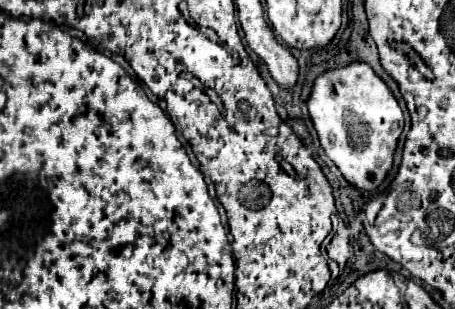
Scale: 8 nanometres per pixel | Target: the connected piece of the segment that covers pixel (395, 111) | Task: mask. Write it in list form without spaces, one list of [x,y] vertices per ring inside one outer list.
[[[352,60],[350,64],[346,64],[342,68],[322,72],[314,80],[314,86],[312,86],[312,92],[308,98],[308,112],[314,122],[314,128],[318,132],[318,138],[320,138],[324,152],[338,166],[342,176],[350,184],[354,184],[356,188],[376,190],[392,166],[396,144],[398,144],[398,138],[404,128],[402,108],[398,106],[398,100],[394,98],[388,84],[372,70],[370,64],[360,62],[360,60]]]

